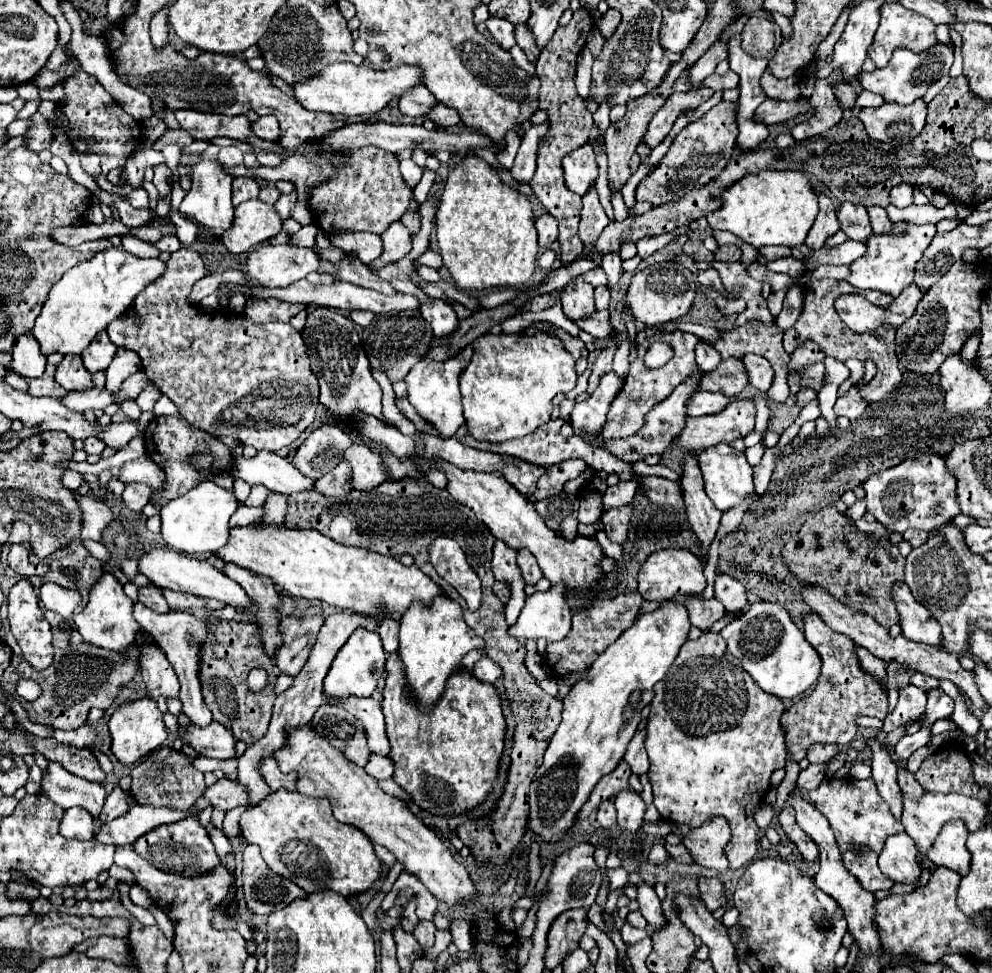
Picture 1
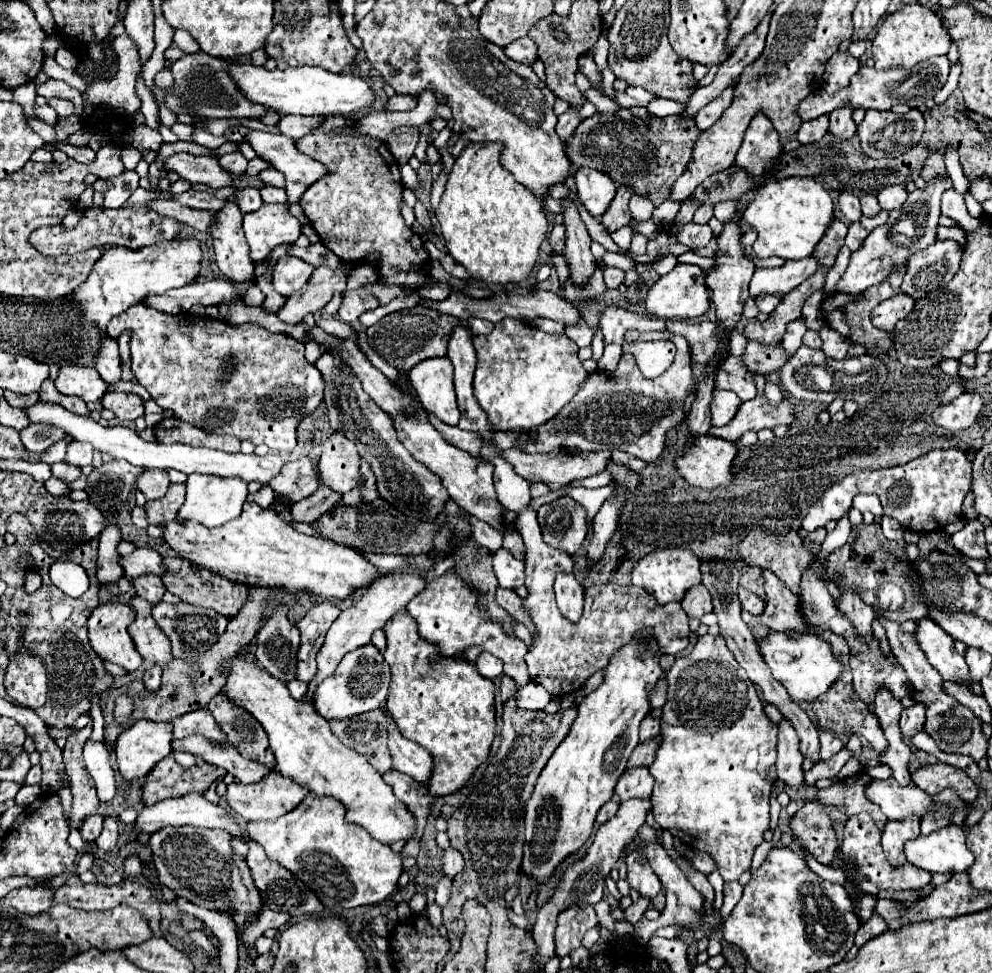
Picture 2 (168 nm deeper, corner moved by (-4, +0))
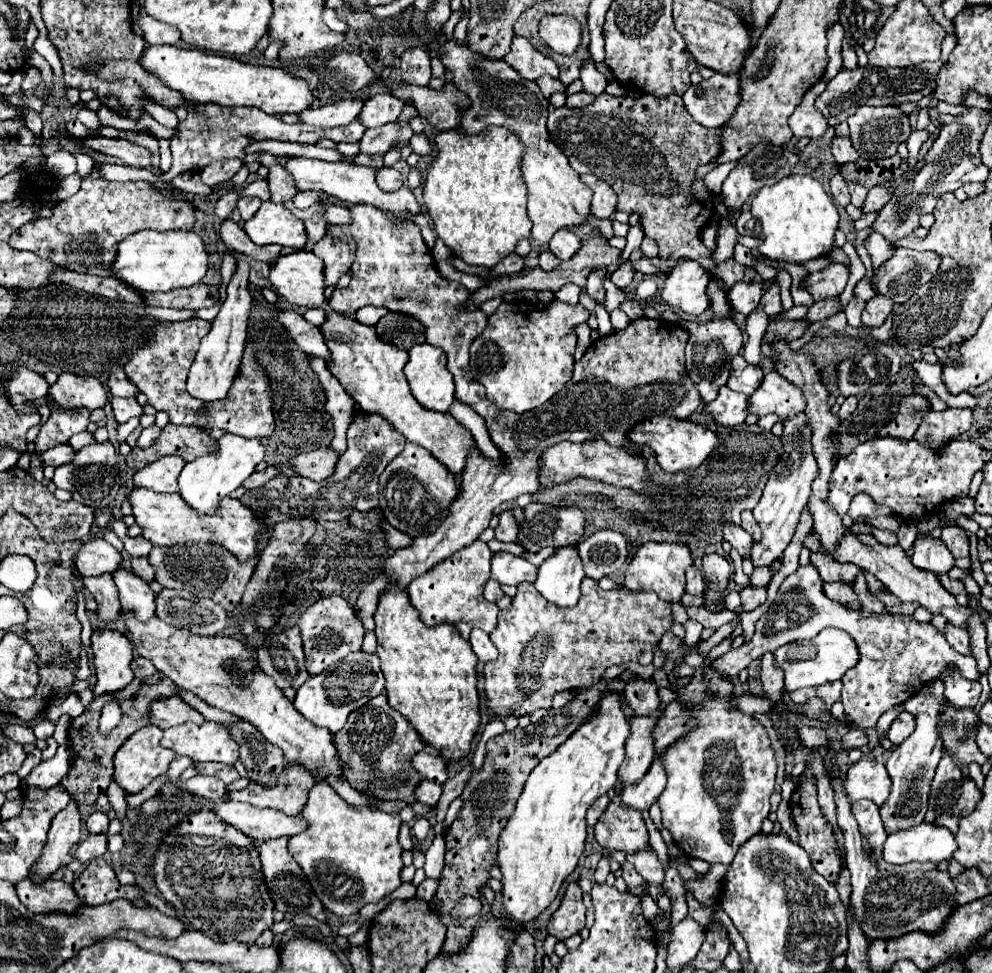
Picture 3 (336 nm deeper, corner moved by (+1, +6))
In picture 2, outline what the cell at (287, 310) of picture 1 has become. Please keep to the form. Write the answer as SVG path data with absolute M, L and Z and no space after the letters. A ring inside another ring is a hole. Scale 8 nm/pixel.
M319 267L311 275L309 283L301 287L301 291L293 293L285 305L277 311L279 319L285 323L301 323L307 313L319 313L329 303L333 293L345 291L347 287L347 275L343 269L327 269Z

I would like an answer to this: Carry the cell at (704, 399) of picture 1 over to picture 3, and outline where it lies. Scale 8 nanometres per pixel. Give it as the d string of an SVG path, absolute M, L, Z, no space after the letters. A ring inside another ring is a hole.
M722 387L718 397L706 405L706 411L714 415L716 423L720 425L740 425L748 417L748 395L736 393L728 387Z

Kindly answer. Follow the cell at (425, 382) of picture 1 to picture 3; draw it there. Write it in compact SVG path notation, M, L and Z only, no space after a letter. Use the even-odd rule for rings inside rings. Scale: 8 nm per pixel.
M422 343L410 351L410 361L404 367L412 395L420 405L432 411L446 413L454 401L454 379L446 367L440 347Z

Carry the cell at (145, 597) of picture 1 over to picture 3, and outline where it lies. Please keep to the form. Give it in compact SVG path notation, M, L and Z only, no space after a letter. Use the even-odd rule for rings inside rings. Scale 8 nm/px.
M132 557L132 571L142 577L146 583L154 579L154 569L148 563L148 557Z

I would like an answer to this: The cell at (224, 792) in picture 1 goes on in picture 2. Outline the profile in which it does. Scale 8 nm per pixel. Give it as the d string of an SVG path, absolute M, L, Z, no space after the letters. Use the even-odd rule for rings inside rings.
M275 771L259 783L251 783L251 785L229 783L227 793L225 793L225 801L227 801L229 809L233 811L233 815L243 823L247 823L247 821L273 821L273 819L279 819L281 815L285 815L287 811L291 811L293 807L297 807L301 803L301 799L305 799L307 793L309 793L307 787L297 785L295 781L283 777L281 773Z

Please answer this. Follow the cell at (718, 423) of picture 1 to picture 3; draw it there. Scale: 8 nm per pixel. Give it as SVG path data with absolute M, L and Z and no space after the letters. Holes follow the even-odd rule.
M774 371L766 373L764 383L750 397L750 413L756 413L760 417L776 413L782 419L786 419L794 417L804 409L806 409L806 399L802 389Z

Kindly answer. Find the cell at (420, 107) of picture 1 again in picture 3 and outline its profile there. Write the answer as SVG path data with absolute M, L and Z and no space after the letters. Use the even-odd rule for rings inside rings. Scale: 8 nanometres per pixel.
M378 93L364 103L358 119L366 129L374 129L386 123L394 123L400 113L402 103L396 97L390 97L390 93Z

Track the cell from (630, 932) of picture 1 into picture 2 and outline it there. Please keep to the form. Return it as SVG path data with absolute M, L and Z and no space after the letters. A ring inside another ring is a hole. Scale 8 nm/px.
M639 899L637 903L633 903L629 909L625 909L625 921L629 921L631 925L637 925L637 921L643 917L643 913L647 911L649 899Z

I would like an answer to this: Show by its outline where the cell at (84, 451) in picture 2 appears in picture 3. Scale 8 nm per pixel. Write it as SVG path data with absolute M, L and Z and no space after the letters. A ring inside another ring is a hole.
M70 445L52 447L52 449L48 449L48 453L42 453L40 455L44 467L60 467L60 465L66 465L68 461L72 461L72 457L74 457L74 449Z

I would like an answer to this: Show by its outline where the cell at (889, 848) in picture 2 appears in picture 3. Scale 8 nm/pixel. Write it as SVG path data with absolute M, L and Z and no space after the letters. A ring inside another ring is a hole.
M942 677L932 679L930 685L924 685L924 689L920 689L920 693L912 695L904 703L904 709L908 713L912 713L916 719L916 729L892 751L890 759L886 761L886 769L892 779L892 789L890 789L888 801L884 801L884 805L880 807L880 815L884 821L884 829L888 833L900 831L900 829L910 829L924 821L924 815L928 811L930 783L934 779L938 761L942 759L942 753L944 753L944 745L940 741L940 733L938 733L938 719L942 715L944 705L946 705L946 697L944 697Z

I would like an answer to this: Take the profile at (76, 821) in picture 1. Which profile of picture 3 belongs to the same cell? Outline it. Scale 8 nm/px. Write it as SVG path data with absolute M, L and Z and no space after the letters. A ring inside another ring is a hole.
M94 811L94 813L86 819L86 829L88 829L88 833L92 833L92 835L106 833L106 831L108 831L108 817L106 817L106 813Z

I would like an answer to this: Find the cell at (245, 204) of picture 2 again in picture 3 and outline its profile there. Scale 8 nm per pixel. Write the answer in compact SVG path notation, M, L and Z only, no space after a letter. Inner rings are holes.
M242 197L240 201L238 201L238 211L240 211L240 217L244 219L244 221L248 221L248 219L252 219L254 215L256 215L256 211L260 209L260 199L256 199L256 197Z

